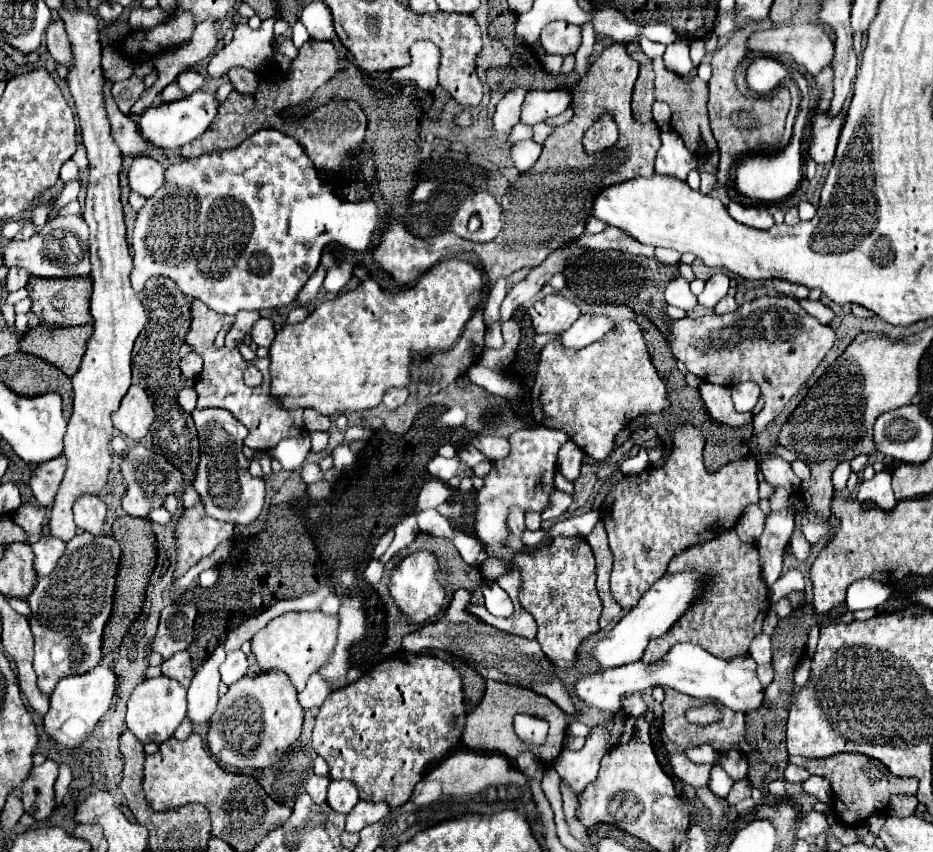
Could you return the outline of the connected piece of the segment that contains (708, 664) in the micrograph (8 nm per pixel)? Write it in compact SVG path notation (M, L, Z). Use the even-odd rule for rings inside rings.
M694 644L672 646L670 652L666 654L666 658L652 666L648 666L644 662L632 662L632 664L624 664L620 668L578 676L574 690L576 690L576 696L586 706L618 714L620 700L626 694L630 694L634 690L640 692L640 690L654 688L654 686L670 686L670 688L674 688L682 694L688 694L692 698L712 700L712 702L718 702L718 704L734 710L734 712L744 712L744 714L760 708L762 700L764 700L764 688L758 680L754 658L744 654L744 656L736 656L730 660L722 660Z

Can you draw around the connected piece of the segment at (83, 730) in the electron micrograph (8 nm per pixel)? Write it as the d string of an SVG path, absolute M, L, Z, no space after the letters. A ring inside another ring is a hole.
M96 666L92 672L80 676L62 678L50 696L50 710L44 716L44 730L50 740L60 748L80 748L92 734L98 720L108 712L116 692L116 680L116 674L104 666Z

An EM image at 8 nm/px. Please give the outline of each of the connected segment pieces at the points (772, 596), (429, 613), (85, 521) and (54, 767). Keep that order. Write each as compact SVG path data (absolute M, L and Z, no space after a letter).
M793 569L782 575L768 590L768 598L774 604L793 591L804 592L805 579L802 573Z
M420 552L420 558L414 558L414 554L410 554L392 570L388 592L408 622L424 624L436 620L438 614L442 612L446 600L446 586L440 584L438 572L440 572L440 562L434 552Z
M82 494L74 502L74 520L80 530L102 534L102 524L106 518L106 504L92 494Z
M46 760L42 766L34 766L30 776L22 784L22 802L24 810L34 820L46 820L56 808L54 782L58 778L58 764L54 760Z

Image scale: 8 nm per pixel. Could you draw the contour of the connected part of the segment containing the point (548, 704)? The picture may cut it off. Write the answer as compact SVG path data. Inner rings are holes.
M486 682L486 692L484 692L484 698L480 700L480 704L470 712L466 714L466 724L464 724L464 732L462 732L462 742L464 746L472 748L472 750L484 750L484 752L500 752L500 754L506 754L508 758L518 758L518 754L530 750L534 752L534 756L544 764L544 766L552 766L552 762L560 756L562 752L562 746L564 746L564 732L566 732L566 718L564 718L564 712L552 704L552 700L528 690L528 688L522 688L522 686L512 686L512 684L496 684L496 682ZM514 714L530 714L530 716L536 716L536 718L542 718L550 724L550 734L548 734L548 740L542 748L528 748L526 744L520 744L520 738L514 734L514 728L512 728L512 718Z

